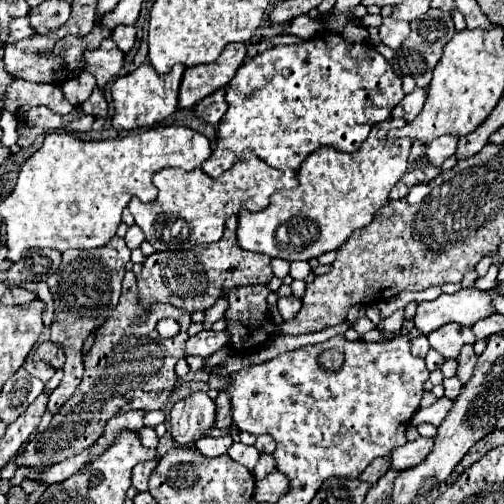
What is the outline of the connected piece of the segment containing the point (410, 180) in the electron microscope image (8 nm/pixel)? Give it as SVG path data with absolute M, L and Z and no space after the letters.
M419 140L413 142L411 154L409 154L407 172L405 172L403 178L395 184L395 188L393 188L393 192L391 192L391 200L405 198L415 184L431 182L435 176L441 174L441 168L431 168L431 164L427 164L427 160L423 160L423 148L427 148L423 142L419 142Z

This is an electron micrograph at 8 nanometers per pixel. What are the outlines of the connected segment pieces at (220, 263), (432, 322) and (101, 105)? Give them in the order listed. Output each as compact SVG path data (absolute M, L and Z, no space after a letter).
M231 216L225 224L225 234L215 244L195 246L191 250L179 252L153 252L145 258L143 270L137 276L137 286L143 302L149 306L153 302L169 302L187 312L207 310L219 296L225 296L231 288L267 284L273 278L271 258L259 252L247 252L239 248L237 236L237 216Z
M463 288L455 294L441 294L433 302L419 302L417 312L413 316L415 328L421 330L421 334L429 336L431 332L449 322L471 326L477 320L487 318L495 312L491 300L497 294L497 288L489 292L477 288Z
M99 88L93 90L93 94L81 104L81 110L91 116L107 116L107 100Z

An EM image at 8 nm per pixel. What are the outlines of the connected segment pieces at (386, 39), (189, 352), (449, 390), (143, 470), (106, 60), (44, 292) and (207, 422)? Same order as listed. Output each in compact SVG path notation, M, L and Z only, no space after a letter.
M385 18L383 24L379 26L379 38L391 50L397 50L407 36L409 36L409 22Z
M203 330L197 336L191 336L185 344L185 356L211 356L227 342L227 332Z
M453 376L453 378L445 378L443 380L443 386L445 386L445 396L451 398L451 400L455 400L459 396L459 390L461 390L463 384L459 382L457 376Z
M147 460L147 462L139 462L135 468L133 468L133 488L137 488L139 492L147 490L147 480L149 480L149 474L151 470L157 466L157 460Z
M105 38L99 48L85 52L85 72L93 74L97 86L103 88L109 80L113 80L123 68L123 52L115 46L111 38Z
M27 282L27 284L19 284L19 288L27 288L27 290L39 294L39 300L43 300L47 306L51 306L51 302L53 302L49 286L45 282Z
M195 392L183 400L179 400L170 414L170 426L171 426L171 435L173 440L181 446L189 444L189 442L195 442L199 440L201 436L205 436L205 430L213 426L215 422L215 402L205 394L205 392Z

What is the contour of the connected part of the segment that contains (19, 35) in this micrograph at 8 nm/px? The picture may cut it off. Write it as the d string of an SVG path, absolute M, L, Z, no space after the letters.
M25 16L25 18L15 18L15 20L9 24L9 30L11 30L11 34L9 34L9 40L7 40L7 42L19 42L19 40L25 40L25 38L29 38L29 36L35 34L35 30L33 30L31 24L29 24L29 16Z

